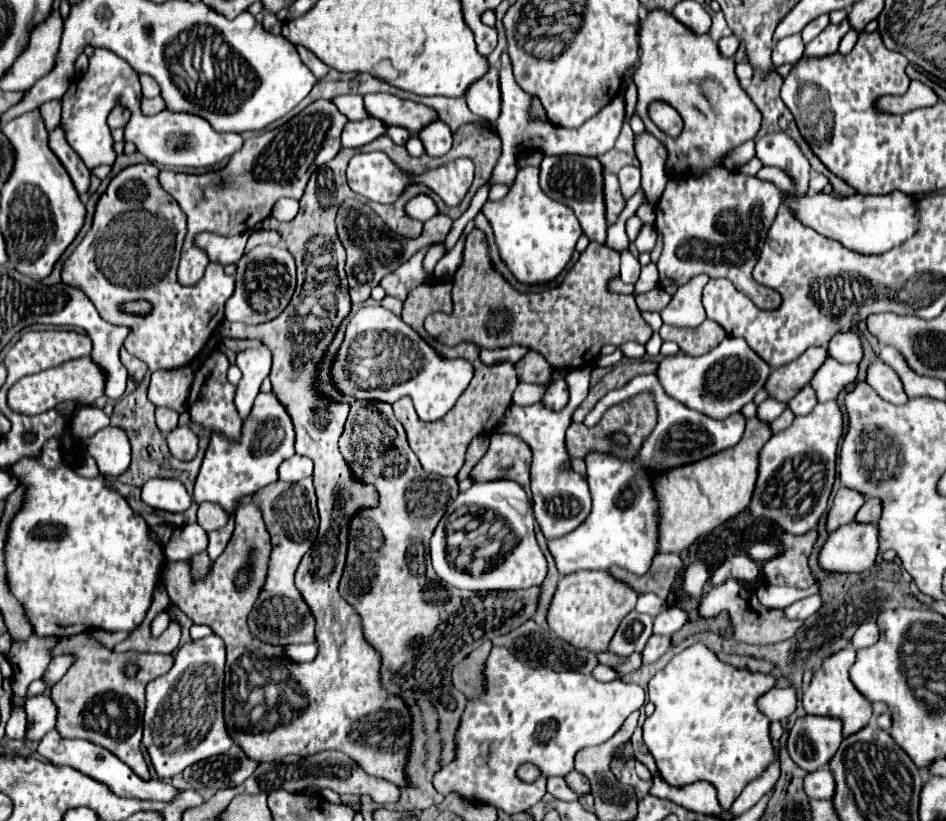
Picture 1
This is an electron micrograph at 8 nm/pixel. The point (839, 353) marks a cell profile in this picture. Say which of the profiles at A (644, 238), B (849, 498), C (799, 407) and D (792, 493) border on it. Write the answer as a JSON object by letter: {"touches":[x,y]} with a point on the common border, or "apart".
{"A":"apart","B":"apart","C":"apart","D":"apart"}

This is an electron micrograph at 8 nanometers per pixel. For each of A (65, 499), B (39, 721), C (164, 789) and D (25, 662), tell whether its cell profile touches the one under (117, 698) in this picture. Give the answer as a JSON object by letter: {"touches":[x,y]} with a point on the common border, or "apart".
{"A":{"touches":[76,634]},"B":{"touches":[56,708]},"C":{"touches":[107,750]},"D":{"touches":[55,647]}}

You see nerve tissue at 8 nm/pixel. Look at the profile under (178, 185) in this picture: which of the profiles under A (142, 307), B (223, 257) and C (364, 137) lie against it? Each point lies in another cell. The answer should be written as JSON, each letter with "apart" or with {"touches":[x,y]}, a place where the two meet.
{"A":"apart","B":{"touches":[215,234]},"C":{"touches":[341,133]}}

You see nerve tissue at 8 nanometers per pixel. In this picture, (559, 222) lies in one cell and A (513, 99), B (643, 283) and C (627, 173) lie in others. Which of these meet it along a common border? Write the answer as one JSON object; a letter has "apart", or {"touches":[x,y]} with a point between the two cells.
{"A":{"touches":[516,178]},"B":"apart","C":"apart"}

